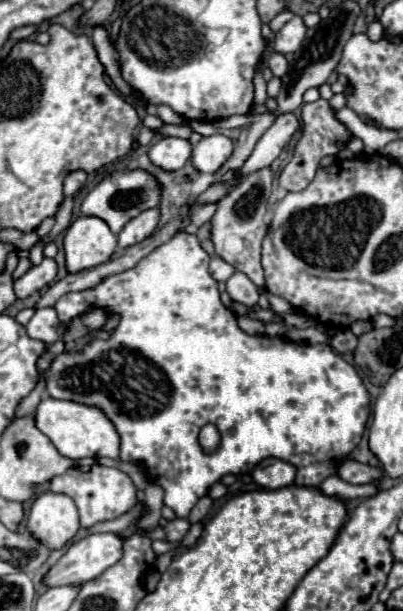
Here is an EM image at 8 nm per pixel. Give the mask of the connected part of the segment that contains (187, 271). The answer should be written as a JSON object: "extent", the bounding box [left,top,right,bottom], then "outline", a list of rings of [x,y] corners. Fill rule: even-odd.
{"extent":[47,231,371,517],"outline":[[[179,231],[165,245],[157,247],[143,261],[139,261],[139,265],[135,269],[129,269],[127,273],[119,273],[119,277],[107,277],[107,281],[103,281],[103,285],[99,285],[99,289],[87,289],[87,293],[67,293],[67,297],[63,297],[63,301],[59,301],[59,305],[55,305],[57,315],[65,317],[65,319],[75,317],[79,313],[85,313],[87,309],[91,309],[95,305],[103,305],[111,313],[121,315],[119,327],[115,329],[111,339],[99,341],[99,343],[95,341],[95,343],[87,345],[85,349],[81,349],[77,353],[61,353],[53,359],[53,363],[49,367],[47,391],[55,399],[69,399],[69,401],[101,407],[105,411],[105,415],[113,421],[113,425],[117,427],[117,431],[121,435],[121,455],[119,455],[119,459],[141,463],[147,471],[147,477],[163,489],[163,493],[165,493],[163,503],[167,507],[171,507],[177,517],[187,517],[189,511],[193,509],[193,505],[203,495],[207,495],[209,487],[215,481],[219,481],[223,475],[251,473],[253,467],[259,461],[263,461],[265,457],[277,457],[277,459],[283,459],[283,461],[295,465],[299,469],[299,485],[301,487],[317,487],[323,479],[337,473],[339,461],[343,461],[357,447],[357,443],[361,441],[367,419],[369,419],[369,405],[371,405],[367,387],[363,385],[363,381],[357,375],[355,367],[349,365],[341,355],[337,355],[329,345],[325,345],[325,343],[307,345],[307,343],[285,341],[281,337],[271,339],[267,335],[247,335],[247,333],[243,333],[237,325],[235,315],[221,303],[217,281],[209,275],[207,267],[209,267],[209,255],[201,249],[197,237],[189,235],[185,231]],[[207,423],[213,423],[221,433],[221,447],[211,455],[205,455],[199,447],[199,441],[197,441],[199,429]]]}

